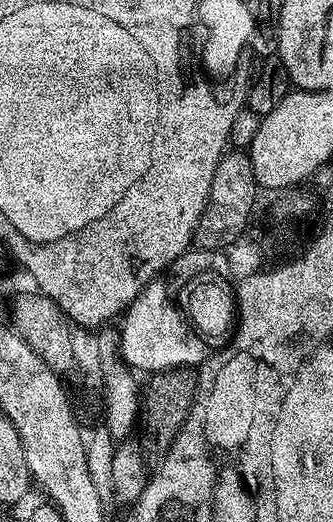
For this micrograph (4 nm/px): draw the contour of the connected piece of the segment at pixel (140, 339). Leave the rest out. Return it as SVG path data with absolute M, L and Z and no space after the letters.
M196 248L183 252L170 267L155 276L153 280L139 292L123 313L124 325L118 328L120 336L120 356L132 370L137 373L155 374L169 368L192 368L204 363L210 349L202 342L197 332L188 327L180 306L180 291L191 280L200 276L223 276L233 271L229 257L223 251L207 252L205 248Z

